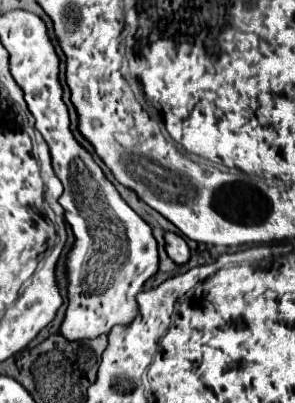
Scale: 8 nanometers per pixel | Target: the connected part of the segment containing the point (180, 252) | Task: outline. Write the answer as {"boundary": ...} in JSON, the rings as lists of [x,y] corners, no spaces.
{"boundary":[[[166,233],[164,239],[166,239],[166,253],[168,253],[168,257],[176,265],[184,265],[190,259],[190,249],[188,249],[186,241],[180,235],[176,235],[176,233]]]}

